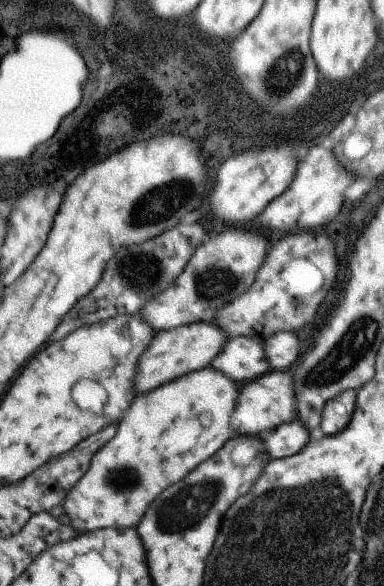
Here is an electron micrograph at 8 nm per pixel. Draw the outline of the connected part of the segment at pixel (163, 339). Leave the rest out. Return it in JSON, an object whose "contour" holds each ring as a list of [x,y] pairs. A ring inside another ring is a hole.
{"contour":[[[215,321],[184,325],[172,330],[161,330],[154,337],[151,347],[141,356],[136,377],[137,395],[153,391],[155,387],[161,387],[184,375],[209,368],[230,338],[228,333]]]}

